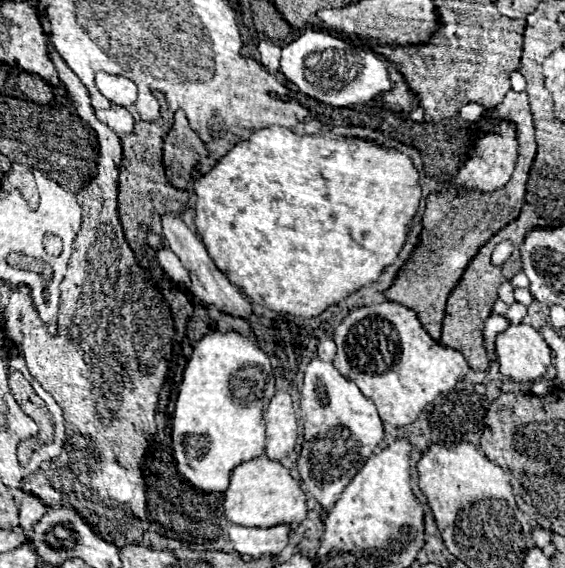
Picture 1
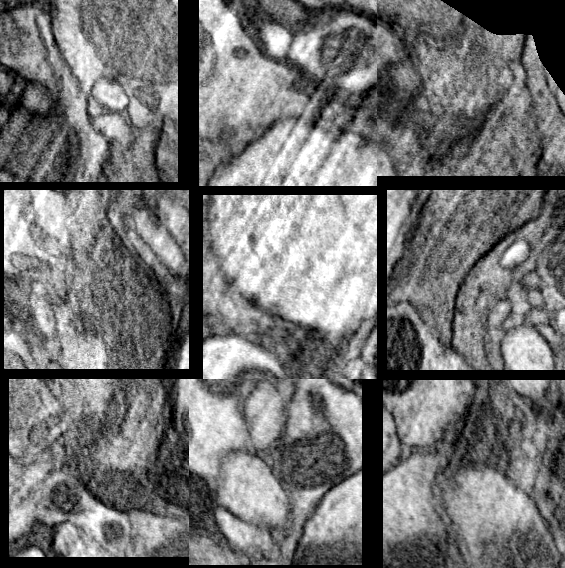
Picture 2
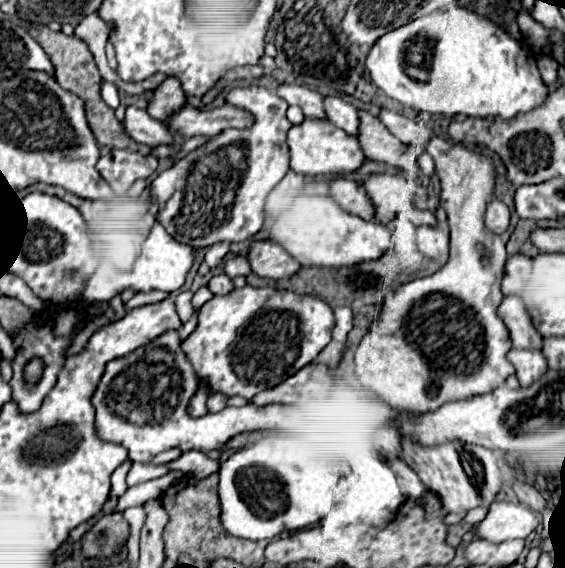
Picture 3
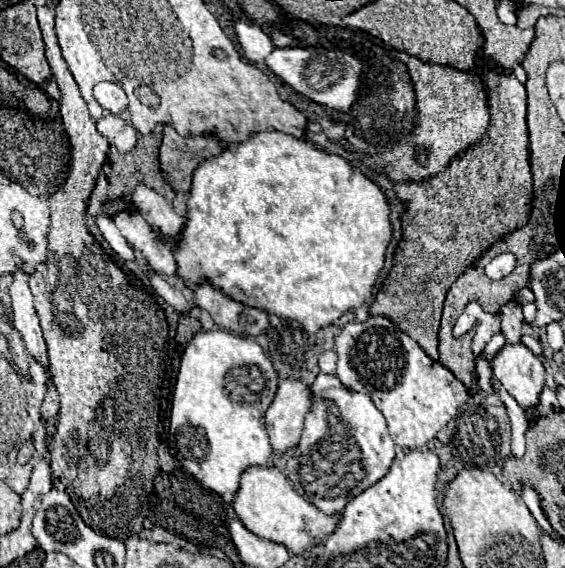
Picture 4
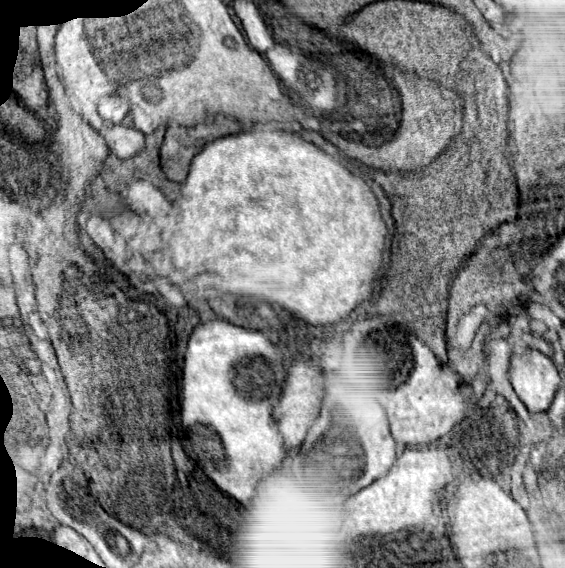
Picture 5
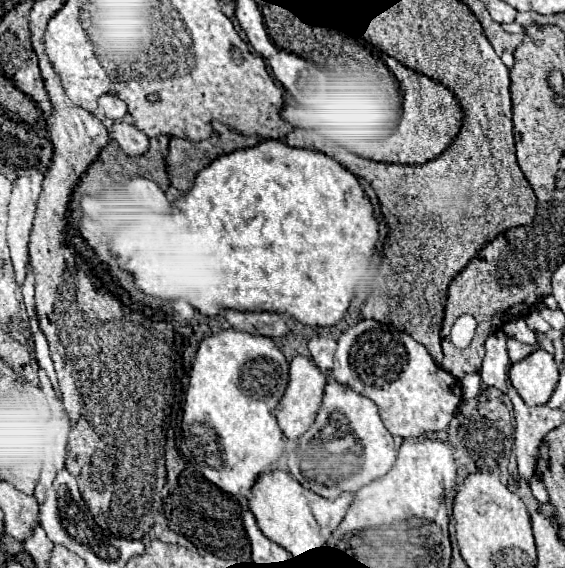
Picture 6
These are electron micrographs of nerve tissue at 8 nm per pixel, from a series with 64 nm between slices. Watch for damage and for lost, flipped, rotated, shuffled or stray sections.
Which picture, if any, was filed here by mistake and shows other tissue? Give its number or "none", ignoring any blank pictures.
3

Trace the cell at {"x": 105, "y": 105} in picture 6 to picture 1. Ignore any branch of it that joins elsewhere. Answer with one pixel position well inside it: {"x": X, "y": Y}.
{"x": 120, "y": 90}

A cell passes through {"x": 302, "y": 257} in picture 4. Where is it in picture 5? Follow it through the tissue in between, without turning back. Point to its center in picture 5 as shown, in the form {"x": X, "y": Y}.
{"x": 277, "y": 214}

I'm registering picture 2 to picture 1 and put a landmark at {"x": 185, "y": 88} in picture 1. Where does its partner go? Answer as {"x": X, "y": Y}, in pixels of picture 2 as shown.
{"x": 170, "y": 88}

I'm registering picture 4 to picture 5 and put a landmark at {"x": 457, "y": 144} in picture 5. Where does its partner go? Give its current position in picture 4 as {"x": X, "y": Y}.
{"x": 469, "y": 145}

